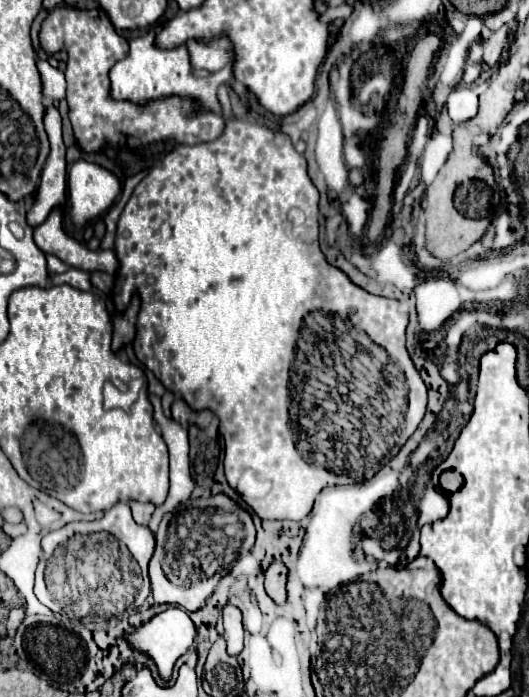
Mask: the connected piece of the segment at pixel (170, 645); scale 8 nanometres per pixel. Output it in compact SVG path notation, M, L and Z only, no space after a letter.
M169 607L161 613L157 613L155 617L151 617L146 623L134 627L132 633L126 633L128 643L133 643L135 651L145 653L155 663L159 677L163 681L171 679L171 671L175 667L175 661L187 653L187 649L193 645L195 637L197 637L199 629L197 625L191 621L189 613L181 607Z

